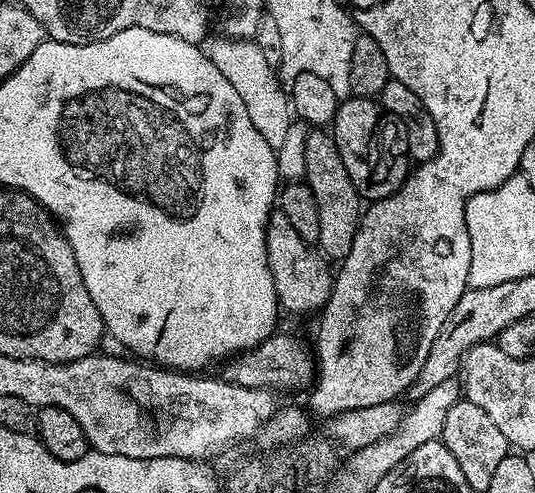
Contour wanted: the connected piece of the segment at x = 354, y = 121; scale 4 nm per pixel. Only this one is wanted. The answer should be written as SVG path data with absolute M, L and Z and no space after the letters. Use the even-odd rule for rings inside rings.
M351 96L339 101L332 123L336 148L340 148L340 160L344 160L344 168L348 168L352 184L366 200L387 198L396 189L395 183L386 182L390 178L390 170L386 167L386 146L378 139L378 114L380 106L375 99Z

